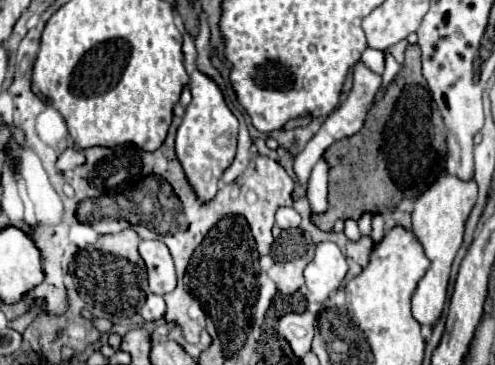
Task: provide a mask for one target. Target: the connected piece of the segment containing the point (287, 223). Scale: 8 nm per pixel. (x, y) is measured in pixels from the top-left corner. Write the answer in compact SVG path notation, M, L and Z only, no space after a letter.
M281 207L281 209L277 209L275 221L281 229L291 229L291 227L299 227L301 217L293 207Z

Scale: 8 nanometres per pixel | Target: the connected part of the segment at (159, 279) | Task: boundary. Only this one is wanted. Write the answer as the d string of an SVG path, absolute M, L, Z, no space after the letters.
M141 241L139 255L143 257L149 273L149 289L157 295L171 293L175 289L175 267L171 253L163 241Z

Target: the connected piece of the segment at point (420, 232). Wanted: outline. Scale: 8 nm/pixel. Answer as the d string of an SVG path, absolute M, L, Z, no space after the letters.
M445 169L439 175L439 181L423 193L423 197L417 197L415 209L413 209L413 235L421 243L427 259L431 261L429 271L425 273L423 281L419 281L417 291L413 295L413 317L419 321L419 325L425 325L433 329L437 321L441 319L445 299L447 299L447 285L451 275L453 259L463 243L463 231L465 221L477 201L477 189L475 181L459 181L457 177L451 177Z

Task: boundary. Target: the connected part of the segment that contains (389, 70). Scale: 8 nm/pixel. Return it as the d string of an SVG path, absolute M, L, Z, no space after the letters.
M386 50L386 60L385 60L385 70L382 75L382 83L380 88L386 89L393 78L397 75L397 73L401 69L401 65L397 63L395 58L391 55L391 53Z

